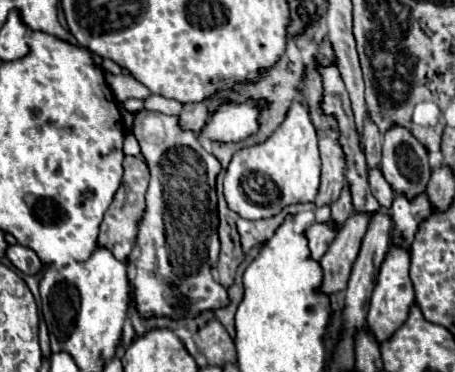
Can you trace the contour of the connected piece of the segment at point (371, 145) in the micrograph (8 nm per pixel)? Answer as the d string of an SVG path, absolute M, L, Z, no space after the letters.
M367 118L365 120L365 130L363 130L363 144L365 144L365 158L369 168L377 168L381 164L381 144L383 136L377 130L377 124Z

